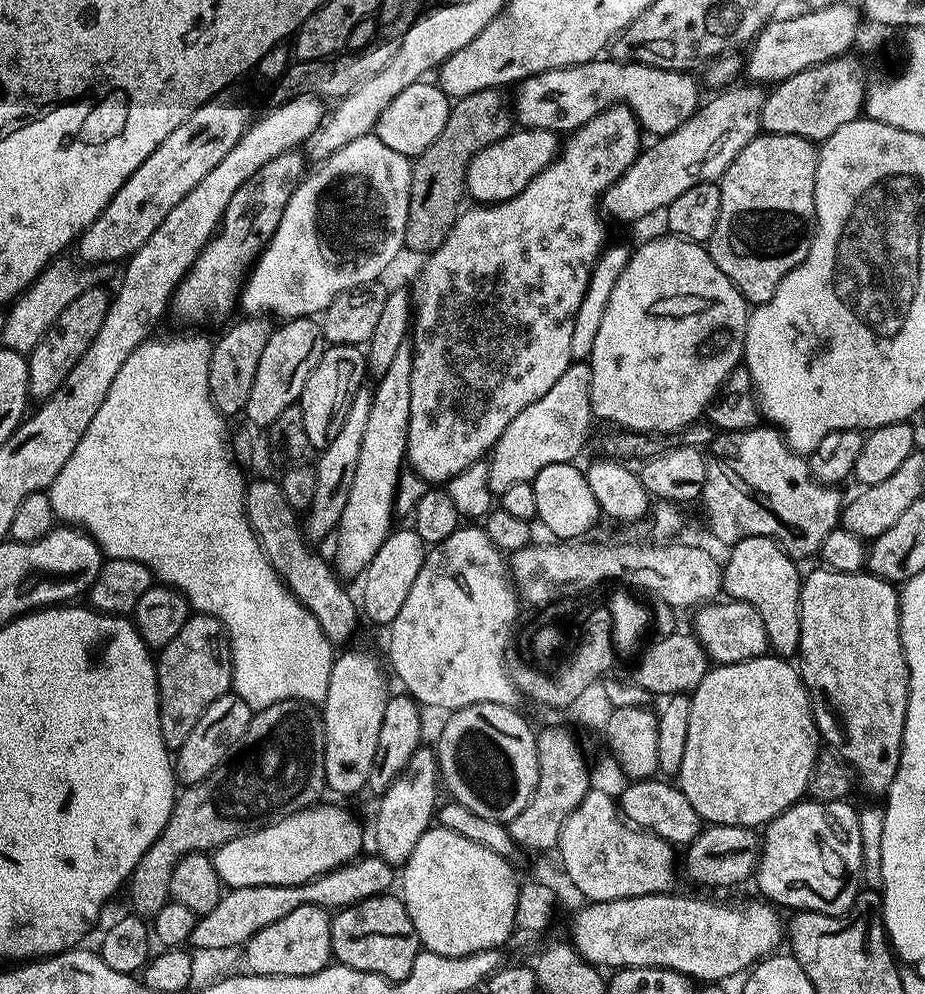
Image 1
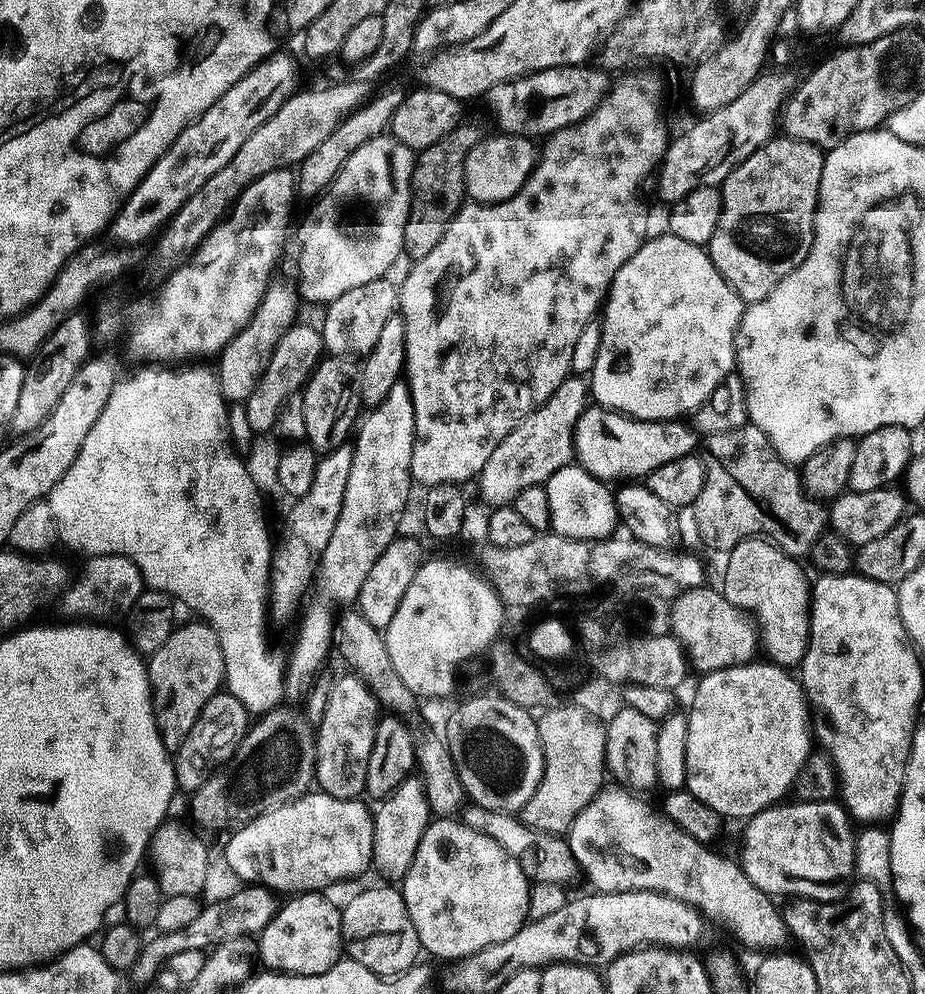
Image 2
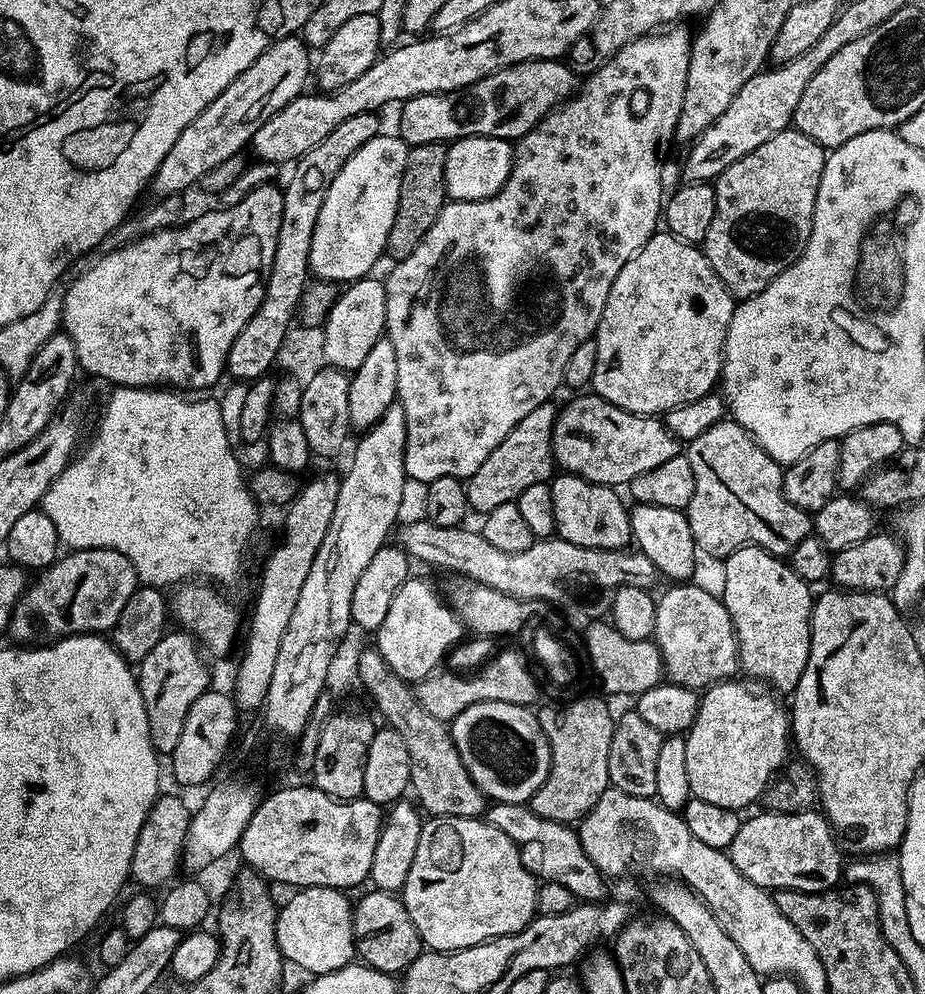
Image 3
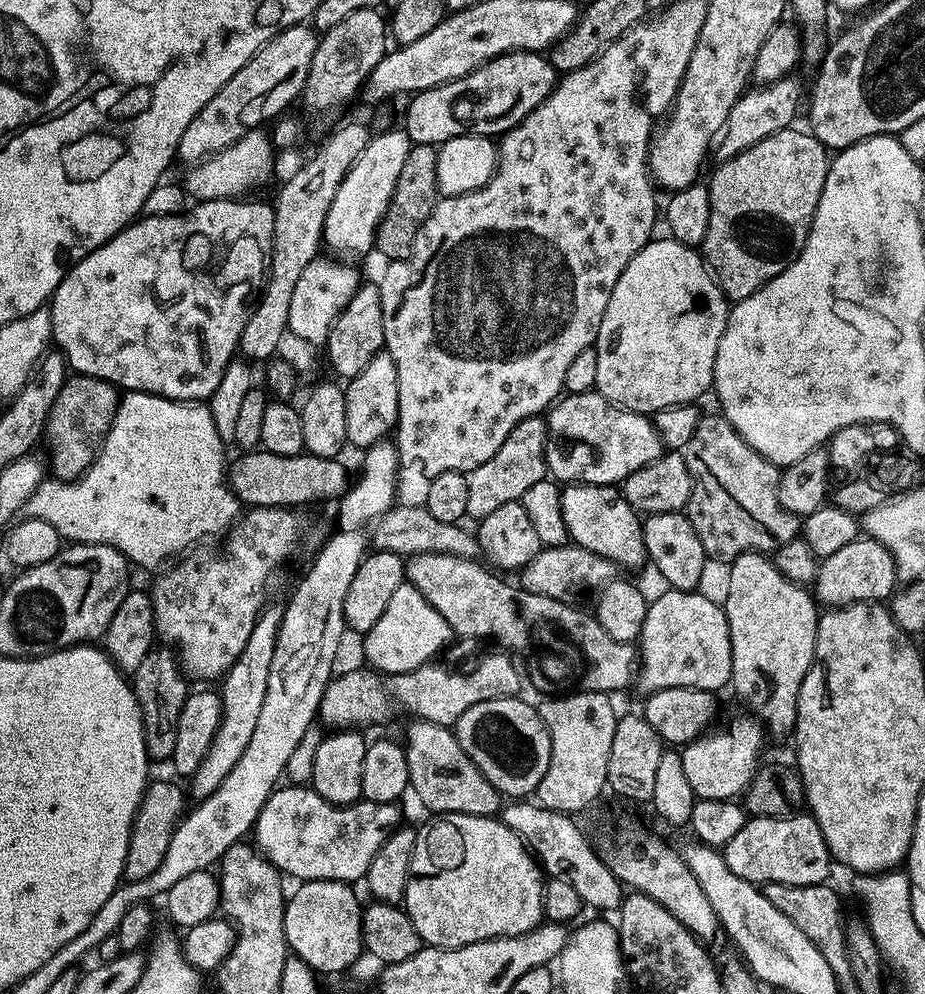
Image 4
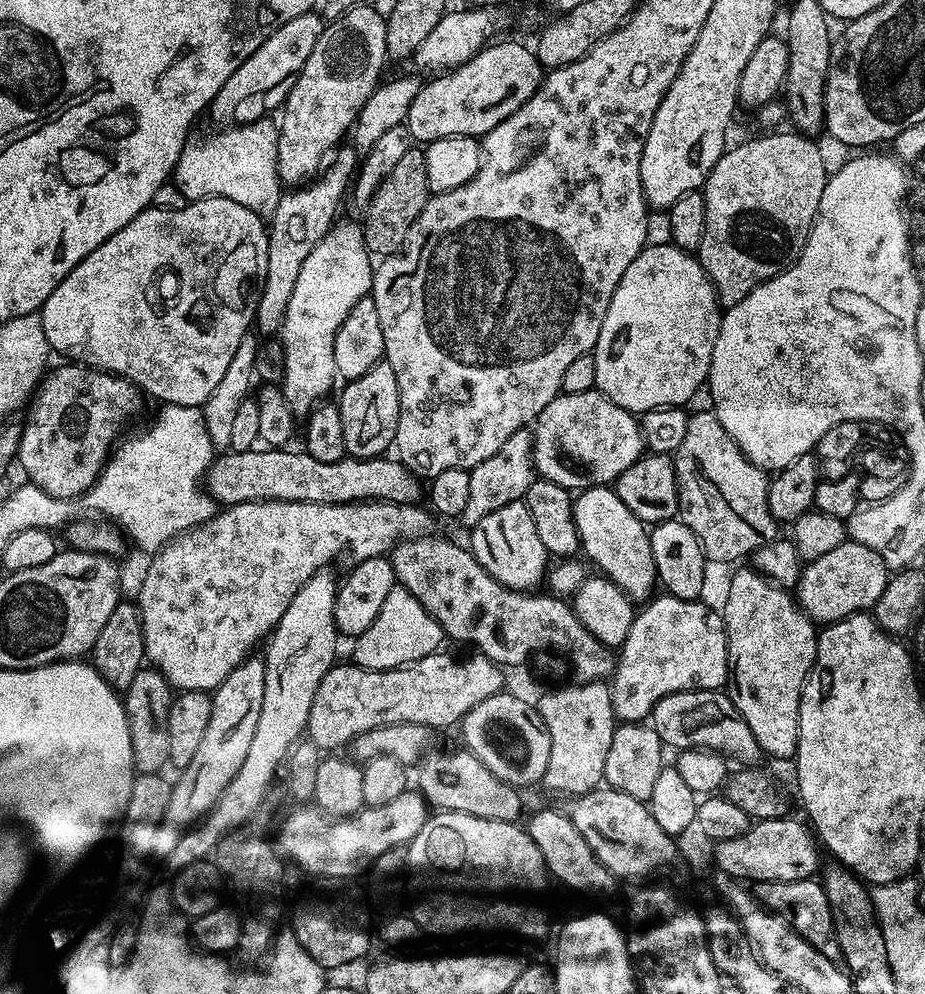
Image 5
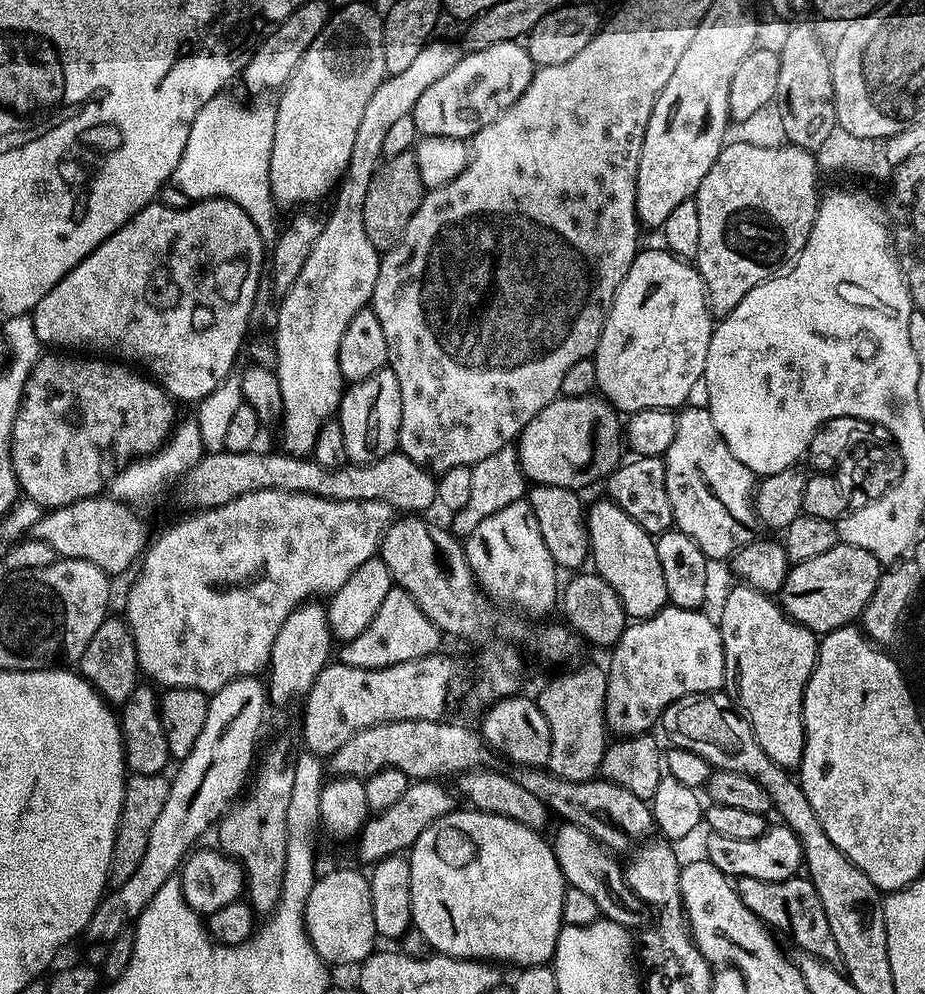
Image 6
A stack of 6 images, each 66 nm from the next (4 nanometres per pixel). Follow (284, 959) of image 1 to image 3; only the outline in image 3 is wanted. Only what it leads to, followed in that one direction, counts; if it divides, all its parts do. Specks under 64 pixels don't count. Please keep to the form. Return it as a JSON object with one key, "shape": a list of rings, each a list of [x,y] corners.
{"shape":[[[302,888],[291,894],[293,896],[282,904],[276,914],[276,941],[285,961],[289,965],[297,964],[302,971],[312,976],[321,976],[330,970],[338,970],[353,963],[356,956],[356,941],[352,935],[353,901],[348,901],[344,897],[347,895],[339,888]]]}

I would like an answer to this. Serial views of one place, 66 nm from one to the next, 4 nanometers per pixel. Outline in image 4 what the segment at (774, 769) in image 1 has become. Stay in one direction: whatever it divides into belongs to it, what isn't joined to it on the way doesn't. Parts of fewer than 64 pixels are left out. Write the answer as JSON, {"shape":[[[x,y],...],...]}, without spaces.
{"shape":[[[743,714],[728,724],[728,732],[709,731],[683,745],[680,757],[686,769],[690,790],[702,800],[736,800],[743,797],[753,774],[761,767],[760,751],[764,748],[765,729],[759,720]]]}

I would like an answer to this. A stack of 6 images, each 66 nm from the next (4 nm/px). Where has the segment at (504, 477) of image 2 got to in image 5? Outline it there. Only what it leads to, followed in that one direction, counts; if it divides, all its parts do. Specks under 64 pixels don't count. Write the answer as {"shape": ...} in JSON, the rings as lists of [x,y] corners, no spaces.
{"shape":[[[532,428],[514,430],[506,442],[502,442],[495,454],[490,454],[486,462],[478,462],[478,466],[470,469],[470,499],[466,501],[466,510],[458,517],[465,529],[472,529],[486,514],[494,514],[494,510],[502,510],[510,502],[523,500],[526,490],[538,479],[538,473],[532,461]]]}

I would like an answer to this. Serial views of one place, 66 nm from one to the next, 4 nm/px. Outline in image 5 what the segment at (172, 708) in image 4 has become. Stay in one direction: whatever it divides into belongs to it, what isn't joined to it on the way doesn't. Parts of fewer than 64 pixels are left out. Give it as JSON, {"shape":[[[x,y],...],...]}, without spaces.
{"shape":[[[145,666],[134,674],[134,682],[123,689],[122,703],[128,714],[128,742],[134,746],[134,762],[137,773],[160,772],[163,764],[170,761],[170,710],[174,699],[174,689],[166,677],[156,668]]]}

